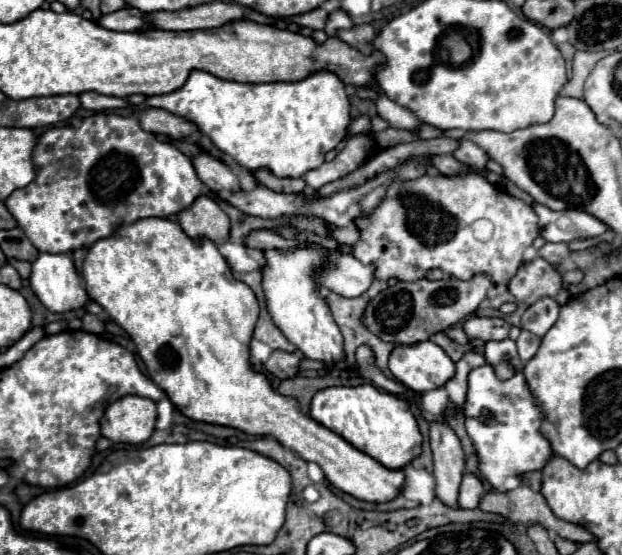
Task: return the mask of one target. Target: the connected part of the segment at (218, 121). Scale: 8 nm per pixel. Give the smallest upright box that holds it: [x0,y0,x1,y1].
[145,71,353,177]

